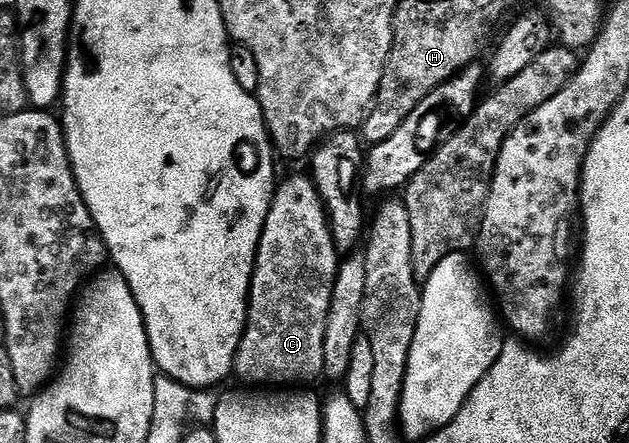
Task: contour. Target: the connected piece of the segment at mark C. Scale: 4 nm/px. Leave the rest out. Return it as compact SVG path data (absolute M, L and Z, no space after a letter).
M291 175L287 180L280 182L275 189L275 200L271 203L269 217L265 221L265 229L261 233L259 252L255 258L255 275L251 279L251 301L249 314L247 316L247 327L243 330L243 339L239 342L239 351L235 354L236 376L248 379L251 385L283 385L286 379L315 379L324 374L325 365L325 333L327 329L327 318L333 301L333 289L337 281L341 252L335 246L335 237L331 234L331 221L329 212L325 206L325 200L314 180L314 178L303 175Z

